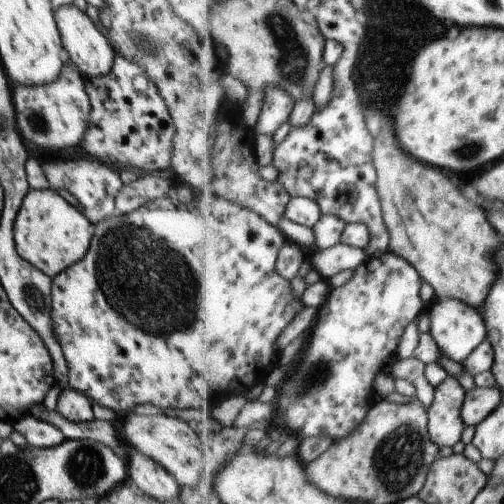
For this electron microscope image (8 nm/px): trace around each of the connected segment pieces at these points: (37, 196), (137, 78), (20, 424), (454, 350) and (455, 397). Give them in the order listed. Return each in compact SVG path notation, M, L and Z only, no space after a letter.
M52 188L30 190L14 222L15 250L20 258L53 279L84 258L93 238L92 229L93 226L83 214Z
M118 53L108 74L83 77L83 83L92 106L88 128L80 142L84 152L118 170L126 167L145 172L170 170L175 124L165 100L146 71Z
M29 414L18 418L18 422L14 422L13 428L26 438L29 446L36 448L56 448L58 444L66 442L64 434L61 434L56 426L33 418Z
M458 300L435 301L433 307L429 307L431 315L431 334L436 338L442 353L450 360L464 365L466 360L486 341L489 334L488 324L481 311L474 306L468 306Z
M450 376L438 388L435 396L434 405L429 410L431 438L441 448L452 447L454 449L462 442L464 430L468 427L463 416L468 393L458 378Z

